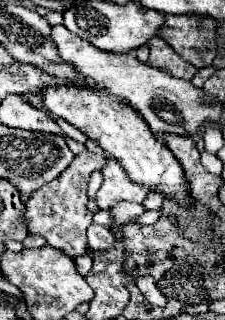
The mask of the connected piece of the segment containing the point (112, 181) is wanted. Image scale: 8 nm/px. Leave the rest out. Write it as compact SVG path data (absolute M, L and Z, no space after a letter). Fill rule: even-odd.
M116 160L106 162L106 166L102 168L102 176L104 176L104 182L96 192L96 204L102 210L108 210L122 200L140 204L148 196L146 188L142 188L140 184L130 184L130 180L126 180L126 172L118 168Z

